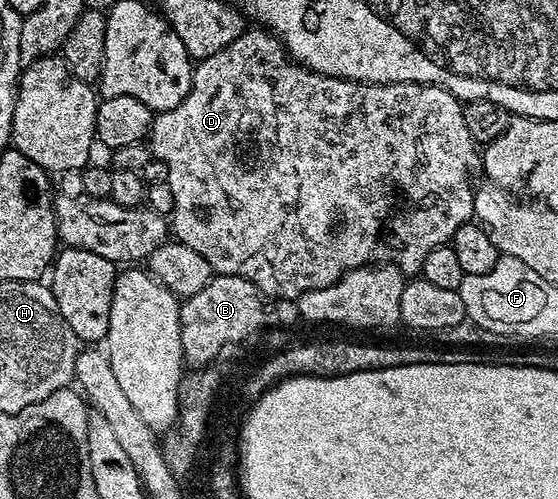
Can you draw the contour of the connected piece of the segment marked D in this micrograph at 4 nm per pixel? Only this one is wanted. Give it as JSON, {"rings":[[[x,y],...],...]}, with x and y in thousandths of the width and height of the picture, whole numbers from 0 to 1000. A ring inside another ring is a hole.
{"rings":[[[470,54],[444,56],[430,74],[418,78],[418,86],[410,86],[410,94],[389,102],[389,110],[375,110],[367,120],[355,124],[344,136],[339,190],[332,190],[332,198],[324,206],[317,206],[317,214],[310,214],[294,226],[276,228],[267,269],[267,297],[276,321],[294,323],[299,331],[299,365],[308,383],[317,391],[321,453],[315,459],[312,453],[312,481],[323,483],[328,491],[346,495],[346,503],[353,503],[353,511],[362,511],[375,527],[378,541],[387,549],[401,555],[437,555],[446,559],[470,587],[486,599],[532,599],[547,583],[590,575],[597,567],[604,567],[625,543],[652,537],[667,527],[706,531],[724,551],[749,549],[762,527],[762,511],[769,511],[769,503],[776,503],[783,495],[803,489],[808,475],[819,463],[819,455],[839,449],[851,433],[851,379],[848,369],[844,371],[844,345],[855,339],[862,315],[855,305],[855,287],[841,271],[841,255],[833,255],[830,210],[823,196],[814,194],[803,178],[792,178],[789,170],[756,170],[746,162],[670,170],[659,162],[620,162],[609,154],[591,154],[581,146],[559,146],[545,130],[523,122],[514,100],[507,96],[505,82]]]}

